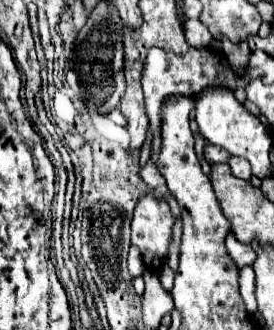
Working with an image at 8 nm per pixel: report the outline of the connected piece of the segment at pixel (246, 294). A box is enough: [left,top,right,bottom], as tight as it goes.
[240,267,256,313]

